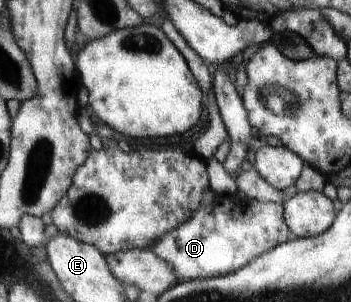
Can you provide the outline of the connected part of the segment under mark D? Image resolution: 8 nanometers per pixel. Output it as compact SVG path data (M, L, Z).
M215 194L211 202L203 202L203 206L195 212L193 219L189 219L189 222L182 224L179 228L176 227L173 232L167 232L162 239L159 239L151 252L155 252L163 260L167 260L171 264L171 268L175 268L180 281L183 282L231 275L234 271L237 272L241 268L245 268L247 264L253 263L265 252L278 247L279 244L287 243L287 240L293 238L290 228L286 224L284 205L257 200L239 208L239 197L237 194L223 198L223 195Z

